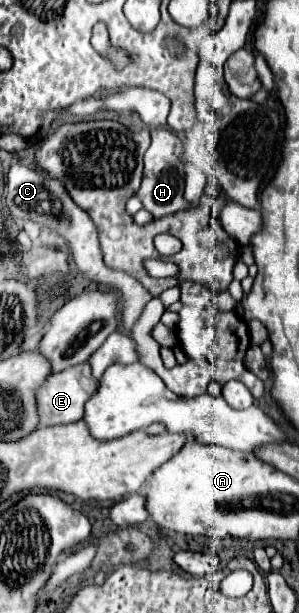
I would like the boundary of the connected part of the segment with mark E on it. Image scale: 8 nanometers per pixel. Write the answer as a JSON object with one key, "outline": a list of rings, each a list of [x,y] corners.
{"outline":[[[79,364],[73,368],[67,368],[65,372],[51,374],[41,388],[37,388],[37,412],[39,412],[39,426],[57,426],[57,424],[69,424],[77,422],[83,416],[83,404],[93,396],[93,390],[97,390],[97,380],[93,380],[89,364]]]}

